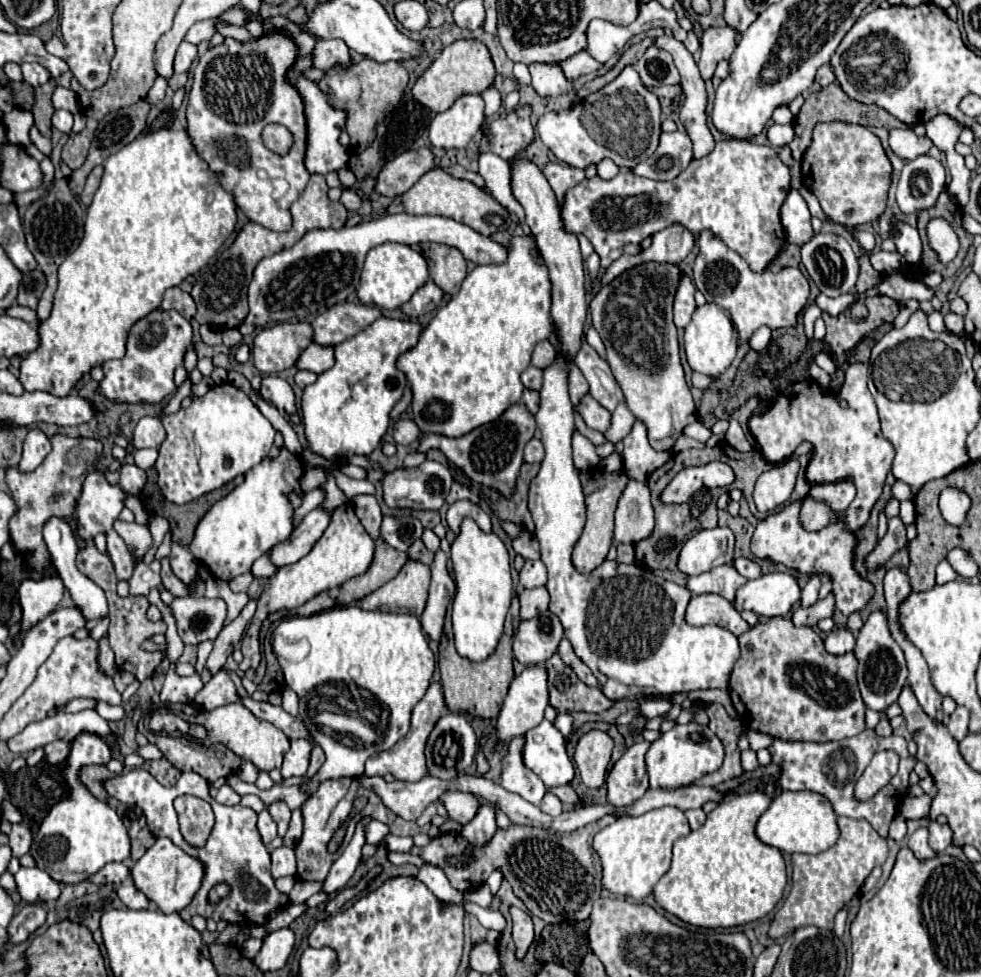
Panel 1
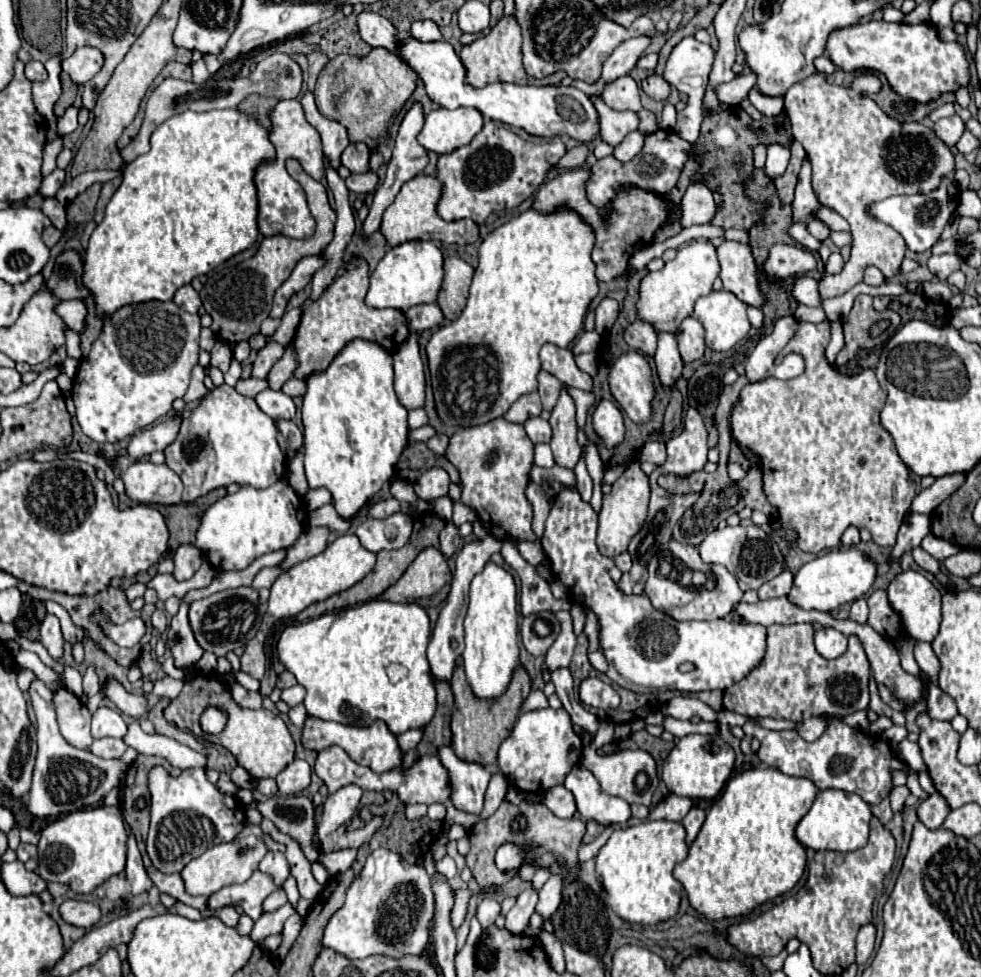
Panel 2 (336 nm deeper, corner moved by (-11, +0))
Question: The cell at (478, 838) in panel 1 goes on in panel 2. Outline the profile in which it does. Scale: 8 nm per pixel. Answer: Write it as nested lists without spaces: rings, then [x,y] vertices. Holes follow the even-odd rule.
[[[440,747],[438,759],[450,775],[452,805],[466,813],[480,813],[484,803],[484,793],[492,773],[476,763],[460,761],[452,747]]]

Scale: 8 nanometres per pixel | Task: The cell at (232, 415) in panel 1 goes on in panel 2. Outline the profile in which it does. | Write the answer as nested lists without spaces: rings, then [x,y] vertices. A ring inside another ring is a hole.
[[[220,385],[214,391],[210,391],[202,399],[202,403],[192,411],[192,415],[182,421],[182,429],[176,441],[164,449],[164,455],[166,455],[164,463],[172,471],[176,471],[184,483],[186,497],[182,497],[182,501],[184,503],[194,501],[216,487],[228,487],[232,483],[250,485],[254,489],[266,489],[274,485],[276,481],[280,481],[286,473],[286,455],[282,453],[276,441],[276,433],[278,433],[276,423],[258,409],[252,397],[244,397],[236,393],[234,387],[228,387],[228,385]]]

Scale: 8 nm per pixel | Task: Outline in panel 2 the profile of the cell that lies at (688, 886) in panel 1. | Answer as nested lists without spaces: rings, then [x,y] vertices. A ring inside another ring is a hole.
[[[754,767],[728,781],[708,809],[706,821],[690,845],[688,857],[674,867],[674,877],[684,885],[690,905],[708,919],[740,917],[754,907],[788,893],[802,877],[806,849],[796,839],[796,827],[816,799],[816,785],[806,777],[790,777],[774,767]]]

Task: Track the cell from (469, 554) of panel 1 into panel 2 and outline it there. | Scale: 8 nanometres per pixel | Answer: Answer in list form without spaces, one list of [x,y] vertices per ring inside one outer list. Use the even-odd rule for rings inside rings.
[[[488,563],[470,585],[470,605],[464,619],[466,631],[466,649],[462,653],[464,671],[466,681],[478,699],[496,701],[512,681],[512,673],[520,665],[518,619],[520,613],[514,577],[496,563]]]

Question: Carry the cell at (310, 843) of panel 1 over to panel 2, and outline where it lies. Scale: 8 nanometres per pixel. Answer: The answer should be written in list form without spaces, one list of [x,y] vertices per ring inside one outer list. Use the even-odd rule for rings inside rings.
[[[346,785],[338,789],[324,801],[324,813],[318,821],[318,837],[324,839],[326,835],[334,833],[340,825],[352,819],[358,809],[362,797],[362,789],[358,785]]]

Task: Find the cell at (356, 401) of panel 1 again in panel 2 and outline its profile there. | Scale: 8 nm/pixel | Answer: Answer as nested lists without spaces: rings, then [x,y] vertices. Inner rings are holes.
[[[354,339],[330,363],[330,367],[308,381],[308,391],[302,405],[304,423],[304,469],[308,485],[324,487],[334,497],[334,507],[340,517],[352,517],[384,483],[394,475],[394,467],[408,443],[408,411],[394,393],[392,355],[378,343]]]

